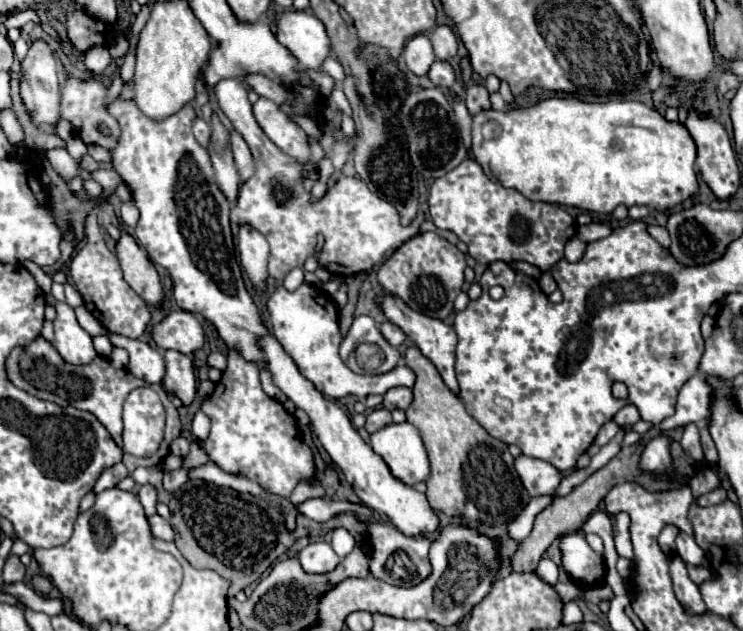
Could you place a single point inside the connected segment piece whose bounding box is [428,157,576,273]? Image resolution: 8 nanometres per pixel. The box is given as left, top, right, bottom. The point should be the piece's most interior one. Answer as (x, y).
(498, 224)

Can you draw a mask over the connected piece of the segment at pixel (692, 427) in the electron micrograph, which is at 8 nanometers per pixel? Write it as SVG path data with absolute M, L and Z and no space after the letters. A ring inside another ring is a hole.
M696 423L686 425L684 437L682 437L680 445L682 445L682 449L684 449L692 459L696 459L696 461L702 461L702 459L704 459L702 447L700 447L700 429L698 429Z

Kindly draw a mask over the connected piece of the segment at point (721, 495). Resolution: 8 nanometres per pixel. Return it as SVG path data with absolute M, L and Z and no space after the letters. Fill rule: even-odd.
M720 487L720 489L716 489L716 491L712 491L712 493L706 493L706 495L702 495L700 499L698 499L698 505L718 505L718 503L722 503L726 499L726 491Z

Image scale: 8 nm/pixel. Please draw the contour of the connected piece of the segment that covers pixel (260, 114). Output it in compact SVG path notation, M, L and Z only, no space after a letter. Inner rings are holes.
M260 97L252 109L258 125L276 147L294 157L298 163L306 163L310 159L308 135L274 101Z

